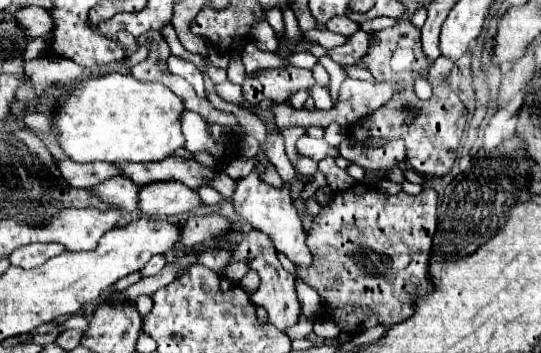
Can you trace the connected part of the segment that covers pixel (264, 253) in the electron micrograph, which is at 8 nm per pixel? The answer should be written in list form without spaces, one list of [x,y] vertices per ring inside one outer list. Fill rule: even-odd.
[[[251,229],[249,233],[243,234],[239,231],[229,231],[227,239],[215,238],[209,241],[215,241],[215,250],[227,250],[231,254],[230,263],[245,263],[249,269],[257,271],[261,277],[261,287],[253,293],[253,303],[261,305],[269,313],[269,321],[279,329],[285,331],[293,323],[297,323],[301,315],[301,305],[295,293],[295,277],[285,271],[277,259],[277,249],[271,241],[271,237],[259,229]]]

